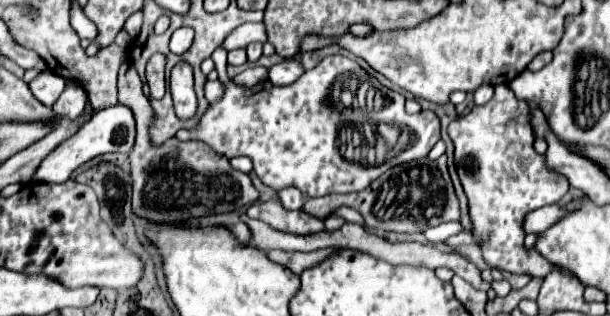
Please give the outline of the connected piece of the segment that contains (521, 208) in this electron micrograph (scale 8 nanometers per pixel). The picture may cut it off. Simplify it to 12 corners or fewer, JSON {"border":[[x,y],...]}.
{"border":[[508,84],[450,122],[472,234],[500,270],[544,278],[522,220],[570,184],[534,150]]}

